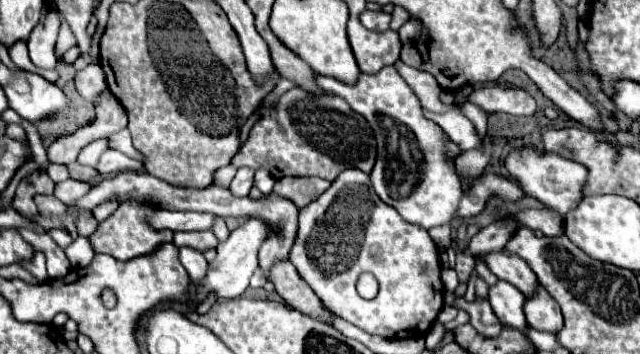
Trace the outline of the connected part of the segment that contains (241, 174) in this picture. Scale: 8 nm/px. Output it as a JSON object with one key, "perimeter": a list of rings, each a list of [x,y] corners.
{"perimeter":[[[238,168],[238,174],[234,176],[230,190],[236,196],[246,196],[252,188],[252,182],[254,182],[254,170],[252,168]]]}

